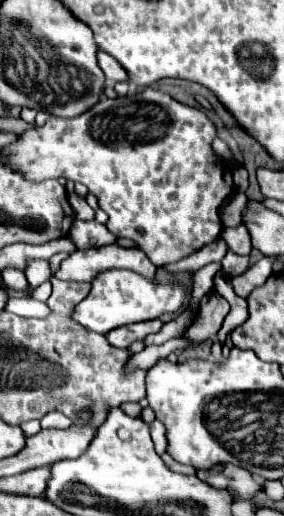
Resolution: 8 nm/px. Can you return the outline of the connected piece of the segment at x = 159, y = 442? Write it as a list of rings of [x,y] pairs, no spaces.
[[[155,419],[155,421],[149,425],[149,428],[155,450],[161,456],[167,448],[166,429],[158,419]]]

